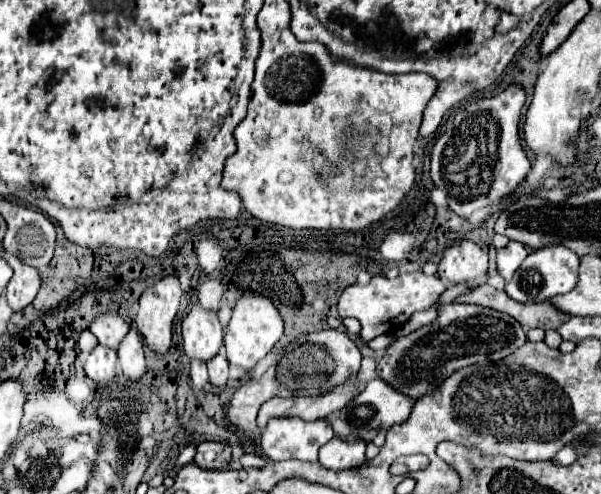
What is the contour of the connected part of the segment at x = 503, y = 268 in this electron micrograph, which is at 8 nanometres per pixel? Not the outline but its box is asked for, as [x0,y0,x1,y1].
[498,241,528,281]

